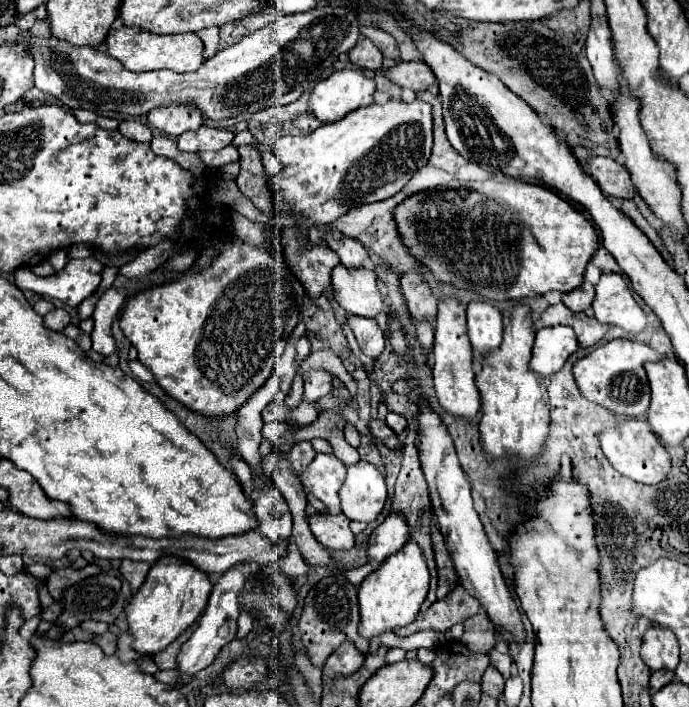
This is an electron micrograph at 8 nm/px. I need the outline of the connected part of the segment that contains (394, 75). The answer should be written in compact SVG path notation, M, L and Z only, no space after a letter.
M399 62L387 70L387 78L397 86L411 88L415 92L423 92L431 84L437 84L435 74L425 62Z

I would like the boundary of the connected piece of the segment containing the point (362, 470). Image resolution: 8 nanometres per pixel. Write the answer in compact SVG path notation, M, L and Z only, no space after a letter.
M361 460L347 468L347 478L339 490L339 498L341 510L349 520L369 524L381 514L385 506L385 478L373 464Z

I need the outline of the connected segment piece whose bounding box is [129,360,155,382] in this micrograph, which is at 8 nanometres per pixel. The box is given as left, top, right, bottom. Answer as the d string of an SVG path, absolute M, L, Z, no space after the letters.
M129 360L129 368L131 368L131 372L133 372L133 376L135 376L137 380L143 380L143 382L155 382L153 376L151 376L151 372L149 372L147 368L143 368L137 360Z

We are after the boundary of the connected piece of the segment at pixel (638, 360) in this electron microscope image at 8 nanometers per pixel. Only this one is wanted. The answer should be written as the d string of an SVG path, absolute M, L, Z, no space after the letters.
M611 340L593 352L589 352L585 358L577 360L573 366L573 374L577 380L577 386L585 398L591 402L597 402L611 410L617 416L625 418L641 418L645 416L649 408L649 380L645 372L645 362L661 360L663 356L649 348L647 344L635 342L635 340Z

